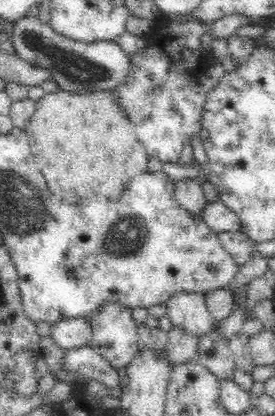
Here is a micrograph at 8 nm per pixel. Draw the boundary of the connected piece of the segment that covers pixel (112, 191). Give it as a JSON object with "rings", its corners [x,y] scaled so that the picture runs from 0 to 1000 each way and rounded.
{"rings":[[[207,214],[196,224],[160,224],[142,243],[127,245],[127,269],[102,291],[91,313],[113,344],[113,361],[131,397],[160,416],[182,459],[247,488],[276,488],[298,474],[375,469],[393,478],[429,478],[462,440],[491,423],[531,413],[542,373],[535,356],[498,332],[484,291],[447,269],[429,250],[425,228],[411,216],[356,214],[356,219],[233,219]]]}

